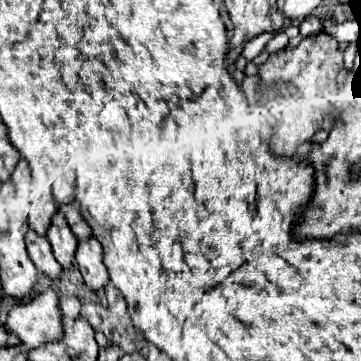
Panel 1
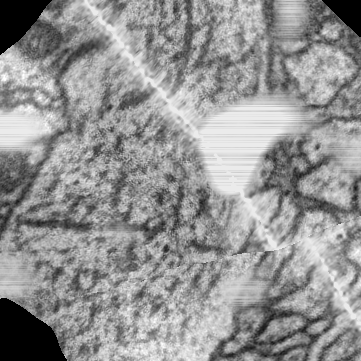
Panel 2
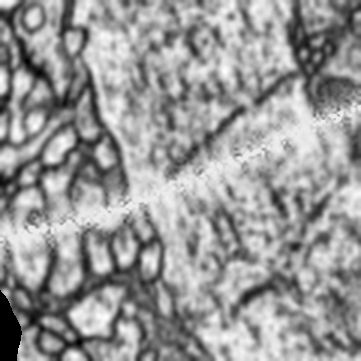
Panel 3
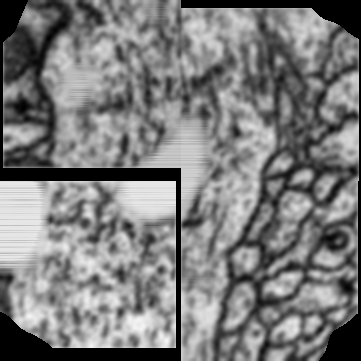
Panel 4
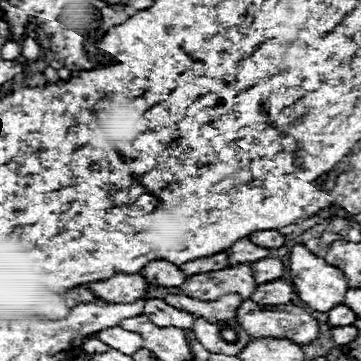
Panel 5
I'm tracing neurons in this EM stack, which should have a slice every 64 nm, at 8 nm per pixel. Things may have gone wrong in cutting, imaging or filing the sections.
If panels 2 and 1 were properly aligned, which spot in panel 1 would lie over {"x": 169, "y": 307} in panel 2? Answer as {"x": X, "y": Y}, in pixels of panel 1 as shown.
{"x": 63, "y": 104}

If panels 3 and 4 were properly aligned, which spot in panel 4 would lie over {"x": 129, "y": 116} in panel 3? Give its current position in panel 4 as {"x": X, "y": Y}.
{"x": 206, "y": 282}

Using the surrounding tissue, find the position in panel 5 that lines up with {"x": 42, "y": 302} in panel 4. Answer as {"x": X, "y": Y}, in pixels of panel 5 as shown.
{"x": 11, "y": 126}

